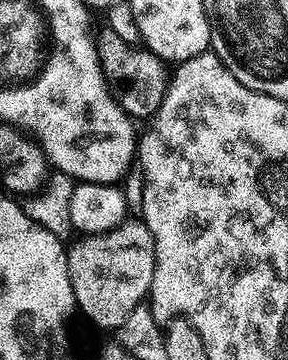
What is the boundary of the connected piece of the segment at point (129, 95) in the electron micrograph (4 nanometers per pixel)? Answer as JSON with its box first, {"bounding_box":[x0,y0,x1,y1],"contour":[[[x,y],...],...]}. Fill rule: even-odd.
{"bounding_box":[96,26,170,118],"contour":[[[107,26],[101,27],[101,32],[99,29],[96,48],[99,50],[104,78],[109,88],[114,90],[125,112],[133,118],[152,117],[158,106],[162,106],[162,98],[168,89],[170,72],[169,69],[164,69],[167,68],[165,61],[158,59],[143,46],[122,42],[122,38],[118,38],[118,34],[114,34],[114,30]]]}

